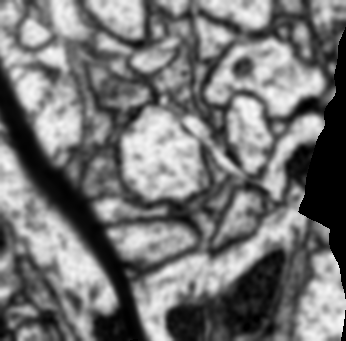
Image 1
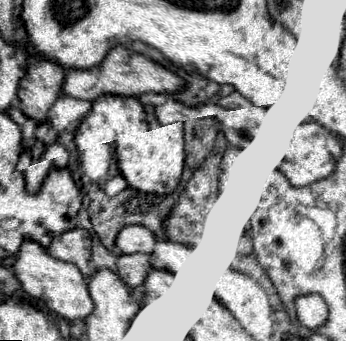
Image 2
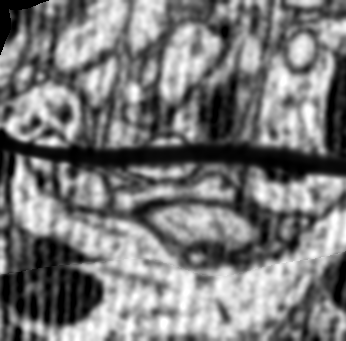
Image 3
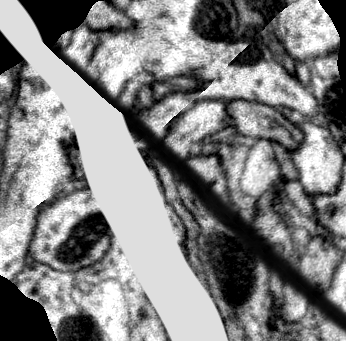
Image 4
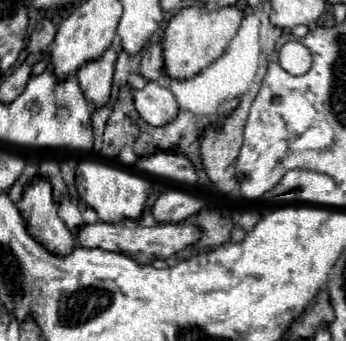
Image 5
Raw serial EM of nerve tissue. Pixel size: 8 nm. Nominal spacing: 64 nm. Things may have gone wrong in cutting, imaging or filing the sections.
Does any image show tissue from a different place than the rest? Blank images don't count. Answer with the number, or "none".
none

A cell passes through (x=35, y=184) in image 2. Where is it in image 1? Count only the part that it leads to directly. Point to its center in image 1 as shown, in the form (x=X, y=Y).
(x=250, y=140)

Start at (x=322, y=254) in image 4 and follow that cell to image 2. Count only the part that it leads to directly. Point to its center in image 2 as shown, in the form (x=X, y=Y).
(x=73, y=246)

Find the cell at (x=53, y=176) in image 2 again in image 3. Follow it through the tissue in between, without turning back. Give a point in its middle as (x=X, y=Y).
(x=43, y=107)

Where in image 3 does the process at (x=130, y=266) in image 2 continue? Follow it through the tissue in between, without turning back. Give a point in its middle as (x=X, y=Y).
(x=148, y=73)

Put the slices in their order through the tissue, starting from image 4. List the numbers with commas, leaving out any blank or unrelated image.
4, 3, 1, 5, 2

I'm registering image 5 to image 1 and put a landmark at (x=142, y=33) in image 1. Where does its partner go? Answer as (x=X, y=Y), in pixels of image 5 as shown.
(x=163, y=69)

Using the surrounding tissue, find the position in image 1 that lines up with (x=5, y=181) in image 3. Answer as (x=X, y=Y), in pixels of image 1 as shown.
(x=286, y=176)

